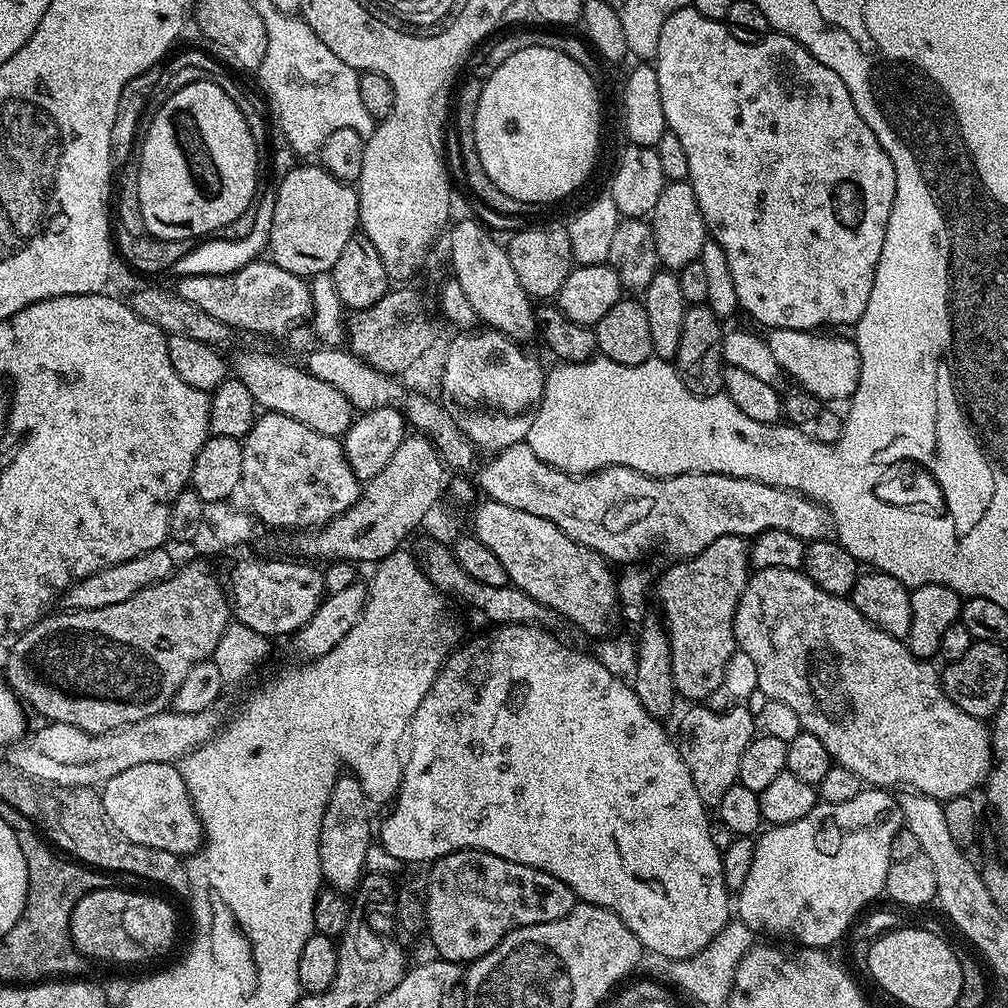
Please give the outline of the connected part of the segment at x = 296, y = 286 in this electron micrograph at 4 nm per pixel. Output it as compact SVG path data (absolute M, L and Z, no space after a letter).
M264 258L234 273L221 276L182 276L175 281L176 295L194 302L198 310L206 310L210 318L218 318L228 329L241 328L260 336L288 336L309 323L312 314L312 290L307 279L282 270Z

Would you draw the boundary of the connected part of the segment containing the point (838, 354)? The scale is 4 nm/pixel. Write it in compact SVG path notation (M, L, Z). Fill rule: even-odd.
M773 328L767 333L766 341L775 361L781 367L783 375L788 380L797 380L803 391L814 394L822 402L828 400L847 401L856 393L858 378L860 377L860 355L855 343L851 339L843 340L840 336L824 336L828 334L817 334L815 331L799 332L798 330L786 330L785 328Z

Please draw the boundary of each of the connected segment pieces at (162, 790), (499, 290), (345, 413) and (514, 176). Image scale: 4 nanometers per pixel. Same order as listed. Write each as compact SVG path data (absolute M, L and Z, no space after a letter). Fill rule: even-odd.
M142 762L142 766L130 766L130 770L122 770L122 774L114 774L114 778L110 778L103 784L100 801L104 804L104 816L112 831L125 840L142 846L154 846L154 850L170 850L170 854L181 858L187 858L193 852L200 851L204 827L200 825L200 819L186 790L186 782L176 764Z
M472 218L453 223L447 236L448 256L452 259L451 275L458 286L462 286L470 306L474 306L477 321L509 340L525 342L531 336L535 337L534 304L528 292L522 290L522 282L518 282L518 274L514 274L514 266L510 266L507 247L501 241L499 244L496 241L499 239L489 229Z
M240 352L231 357L230 368L235 379L250 390L257 405L265 412L281 412L286 418L294 418L294 422L302 422L302 426L310 426L310 430L318 434L337 438L343 437L354 421L354 409L346 394L330 386L330 382L314 378L307 367L283 364L278 357L266 352Z
M530 46L526 50L518 50L518 54L510 54L510 58L506 58L506 62L502 62L502 66L498 66L494 74L490 74L490 78L484 81L482 94L478 98L474 118L474 138L478 146L478 158L482 158L482 166L486 174L490 174L498 190L510 194L510 198L518 198L527 204L539 206L570 195L591 174L592 163L596 160L596 147L600 144L600 96L596 93L596 83L597 81L585 68L574 62L574 58L546 46Z

